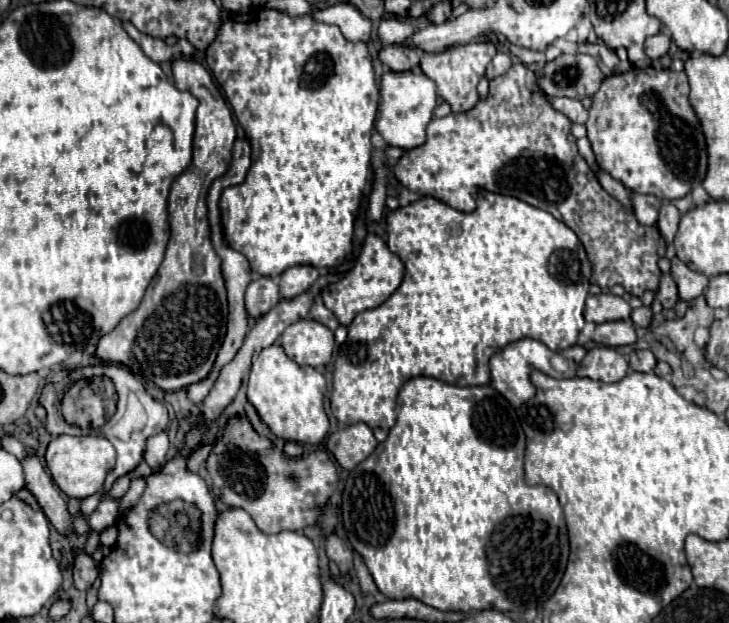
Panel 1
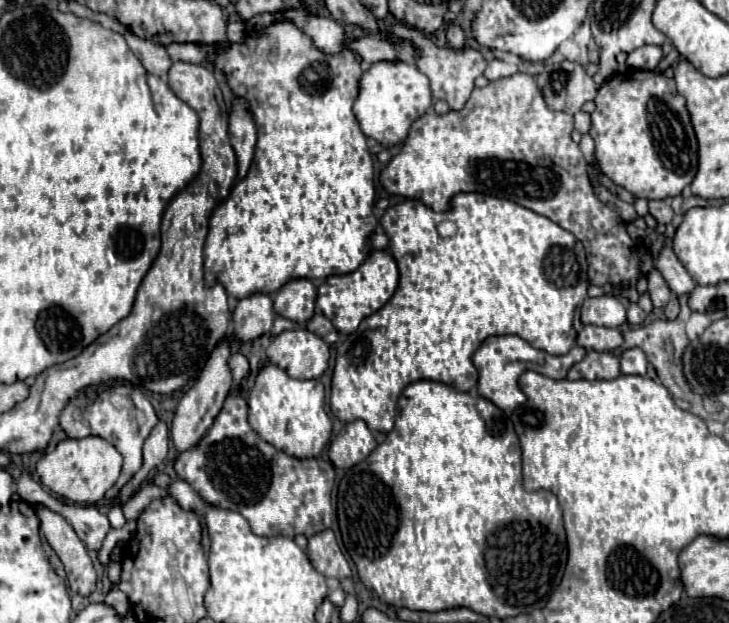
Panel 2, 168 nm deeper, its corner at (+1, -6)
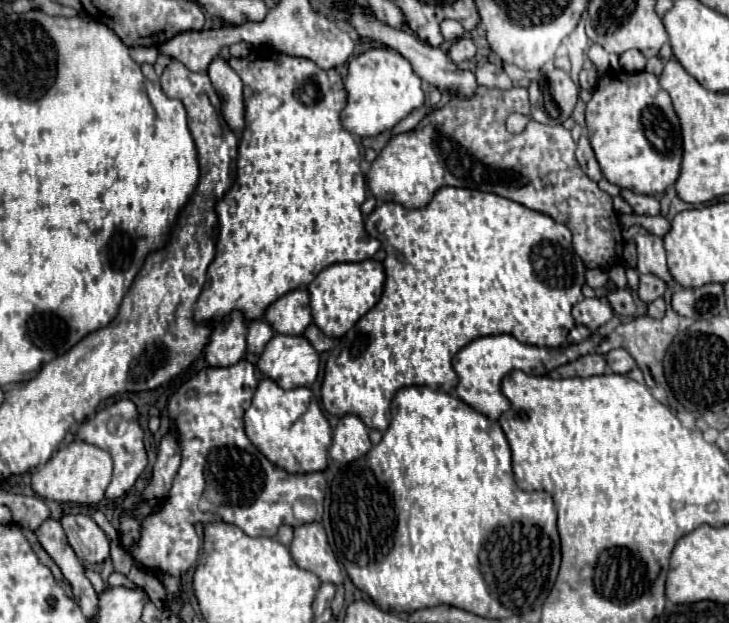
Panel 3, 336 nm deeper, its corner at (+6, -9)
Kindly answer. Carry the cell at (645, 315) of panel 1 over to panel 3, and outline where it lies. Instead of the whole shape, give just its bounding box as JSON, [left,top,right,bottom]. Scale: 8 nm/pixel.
[608,290,636,316]

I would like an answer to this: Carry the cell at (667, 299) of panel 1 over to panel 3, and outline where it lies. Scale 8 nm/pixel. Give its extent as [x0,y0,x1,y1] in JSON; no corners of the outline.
[638,274,666,304]

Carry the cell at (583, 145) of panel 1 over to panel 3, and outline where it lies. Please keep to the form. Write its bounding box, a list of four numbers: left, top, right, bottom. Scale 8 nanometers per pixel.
[624,226,672,284]

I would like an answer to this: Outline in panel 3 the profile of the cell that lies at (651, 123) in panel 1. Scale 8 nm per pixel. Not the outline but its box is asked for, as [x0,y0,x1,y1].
[586,72,682,196]

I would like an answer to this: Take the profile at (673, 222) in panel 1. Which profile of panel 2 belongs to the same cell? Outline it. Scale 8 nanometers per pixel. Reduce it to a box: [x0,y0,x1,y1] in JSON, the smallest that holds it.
[649,201,673,225]

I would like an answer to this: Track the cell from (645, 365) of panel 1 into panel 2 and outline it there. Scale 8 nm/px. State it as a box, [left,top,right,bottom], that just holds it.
[619,347,647,375]

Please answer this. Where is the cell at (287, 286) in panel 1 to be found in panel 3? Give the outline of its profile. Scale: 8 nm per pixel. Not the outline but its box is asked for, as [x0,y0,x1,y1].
[266,290,312,334]

